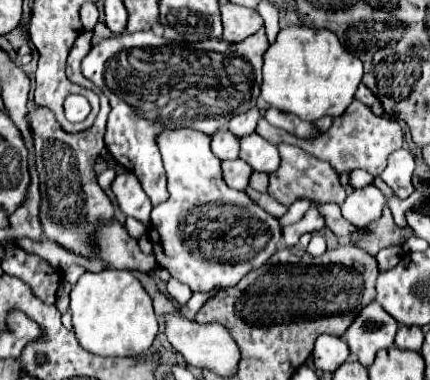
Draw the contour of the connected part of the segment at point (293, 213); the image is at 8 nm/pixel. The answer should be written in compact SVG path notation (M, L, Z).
M296 201L294 205L288 207L288 213L280 219L280 225L284 227L284 225L290 225L290 223L300 221L308 209L310 209L310 203L308 201Z

